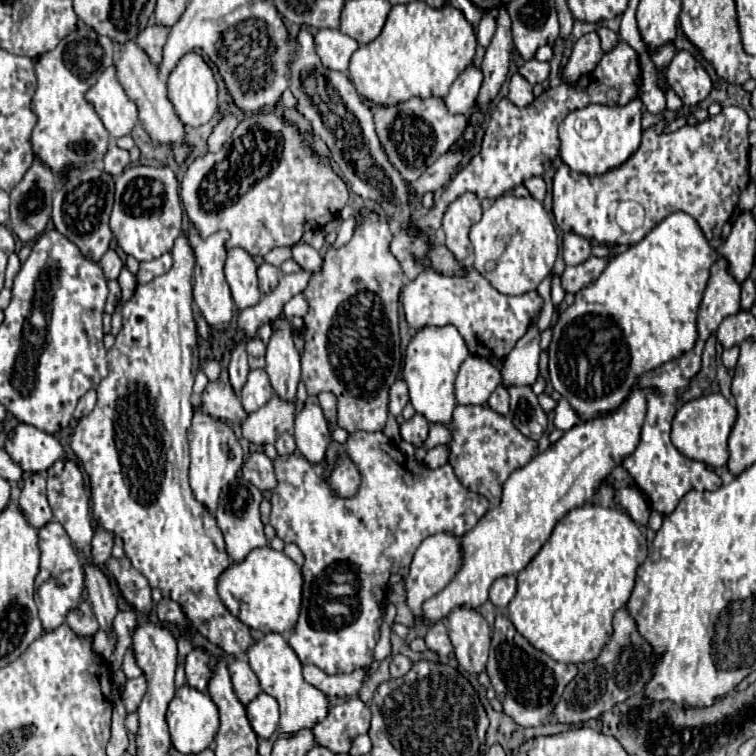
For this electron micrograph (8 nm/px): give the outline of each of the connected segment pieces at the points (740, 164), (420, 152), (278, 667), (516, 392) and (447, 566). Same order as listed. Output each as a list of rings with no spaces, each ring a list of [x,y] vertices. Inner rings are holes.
[[[736,106],[722,108],[722,112],[718,116],[708,116],[706,120],[702,120],[694,126],[684,124],[682,128],[678,128],[674,132],[658,134],[654,130],[654,126],[650,126],[648,130],[644,130],[640,148],[624,164],[620,164],[604,174],[586,176],[586,174],[570,170],[566,164],[560,164],[556,168],[556,174],[552,180],[552,198],[554,198],[552,212],[554,212],[556,224],[562,232],[574,232],[598,246],[612,248],[612,246],[620,246],[620,244],[624,244],[624,246],[636,244],[638,240],[642,240],[642,236],[646,236],[646,232],[650,232],[650,228],[660,224],[668,214],[682,210],[682,212],[690,214],[700,224],[706,238],[712,240],[720,234],[722,226],[730,220],[730,216],[738,204],[738,198],[740,198],[740,188],[744,190],[750,182],[748,152],[750,152],[748,114]],[[624,200],[634,200],[646,210],[644,226],[634,232],[624,232],[616,222],[616,208]]]
[[[436,96],[410,98],[394,106],[374,106],[368,98],[362,98],[362,102],[372,110],[376,134],[384,154],[408,184],[418,180],[426,168],[430,168],[442,154],[446,154],[446,150],[462,136],[464,128],[468,126],[468,116],[450,114],[446,102]]]
[[[266,634],[262,640],[258,640],[258,644],[254,644],[254,648],[248,652],[248,662],[254,668],[262,690],[280,704],[280,726],[276,736],[298,736],[302,730],[312,730],[324,720],[330,710],[330,702],[322,692],[306,684],[302,678],[302,664],[282,634]]]
[[[510,388],[510,418],[514,426],[528,438],[540,440],[548,420],[542,412],[532,388]]]
[[[440,532],[440,534],[428,536],[428,538],[420,544],[420,548],[416,550],[414,560],[412,560],[412,564],[410,564],[410,572],[408,572],[408,576],[404,578],[406,600],[408,600],[408,606],[412,608],[414,614],[418,614],[418,608],[422,606],[424,600],[428,600],[428,598],[432,598],[434,594],[438,594],[438,592],[454,578],[454,574],[460,570],[460,564],[462,564],[460,538],[450,536],[450,534],[446,534],[446,532]]]

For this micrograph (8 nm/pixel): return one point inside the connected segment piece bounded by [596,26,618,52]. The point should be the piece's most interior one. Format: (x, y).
(607, 37)

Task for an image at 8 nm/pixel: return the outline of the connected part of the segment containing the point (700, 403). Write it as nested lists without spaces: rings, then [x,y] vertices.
[[[720,392],[706,394],[700,398],[694,398],[676,412],[672,422],[672,444],[680,454],[686,458],[704,462],[712,468],[724,466],[728,462],[728,436],[734,428],[738,410],[734,404],[730,404]]]

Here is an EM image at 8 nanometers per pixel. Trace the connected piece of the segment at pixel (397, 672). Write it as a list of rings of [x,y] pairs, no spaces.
[[[396,654],[390,660],[390,674],[392,674],[392,678],[402,678],[410,668],[412,668],[412,660],[408,656],[404,656],[404,654]]]

